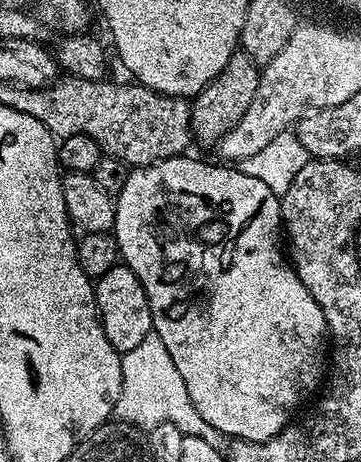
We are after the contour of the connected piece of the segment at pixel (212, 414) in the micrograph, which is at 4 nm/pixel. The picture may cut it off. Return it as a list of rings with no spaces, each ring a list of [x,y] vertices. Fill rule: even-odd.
[[[179,156],[153,162],[150,166],[133,167],[128,180],[124,180],[124,188],[116,196],[116,220],[112,233],[118,241],[121,261],[137,276],[140,284],[144,284],[144,292],[148,296],[152,312],[153,333],[164,340],[164,348],[168,348],[172,364],[176,364],[180,377],[184,379],[184,388],[188,388],[188,396],[192,396],[196,412],[200,412],[200,416],[208,420],[211,430],[219,430],[227,439],[263,442],[275,438],[285,426],[291,425],[293,418],[290,417],[299,413],[298,405],[314,389],[317,391],[323,385],[324,375],[328,370],[328,354],[327,351],[326,354],[322,351],[322,341],[327,341],[328,338],[324,312],[320,304],[316,304],[312,292],[304,288],[293,265],[284,257],[283,243],[282,246],[278,243],[278,234],[280,238],[284,230],[279,195],[274,194],[268,184],[256,180],[256,176],[248,176],[241,168],[231,168],[226,164],[213,166],[210,162],[201,162],[198,158],[190,157]]]

